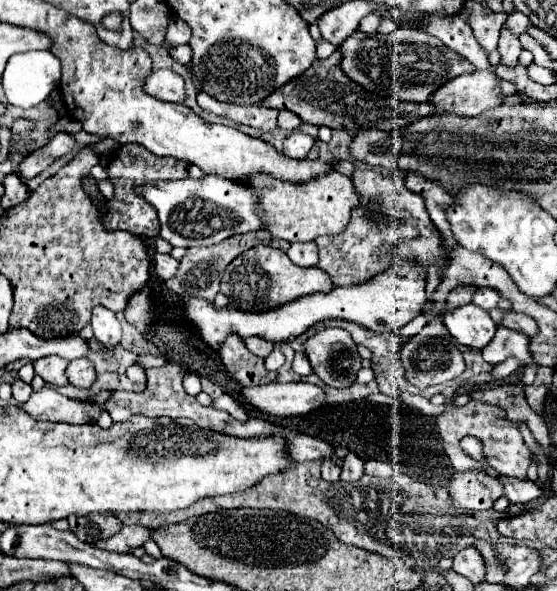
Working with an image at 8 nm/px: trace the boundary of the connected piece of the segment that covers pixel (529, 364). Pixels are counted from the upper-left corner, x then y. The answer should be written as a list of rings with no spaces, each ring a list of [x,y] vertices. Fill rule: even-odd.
[[[498,328],[494,340],[482,350],[482,358],[492,366],[504,362],[510,356],[518,358],[526,368],[524,386],[530,386],[530,384],[534,384],[538,364],[528,354],[528,344],[530,344],[528,336],[524,336],[520,332],[514,332],[514,330],[508,330],[508,328]]]

